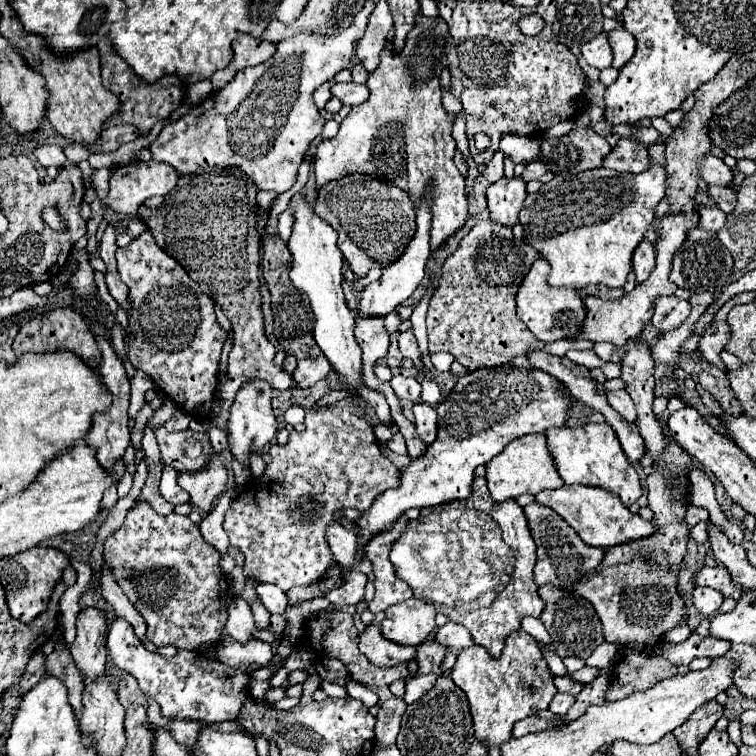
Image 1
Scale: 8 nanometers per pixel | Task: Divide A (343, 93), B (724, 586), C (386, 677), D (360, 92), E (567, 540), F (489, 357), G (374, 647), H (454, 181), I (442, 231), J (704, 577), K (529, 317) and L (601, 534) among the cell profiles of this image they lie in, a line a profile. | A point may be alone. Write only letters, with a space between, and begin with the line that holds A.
A D
B J
C
E
F
G
H I
K
L

